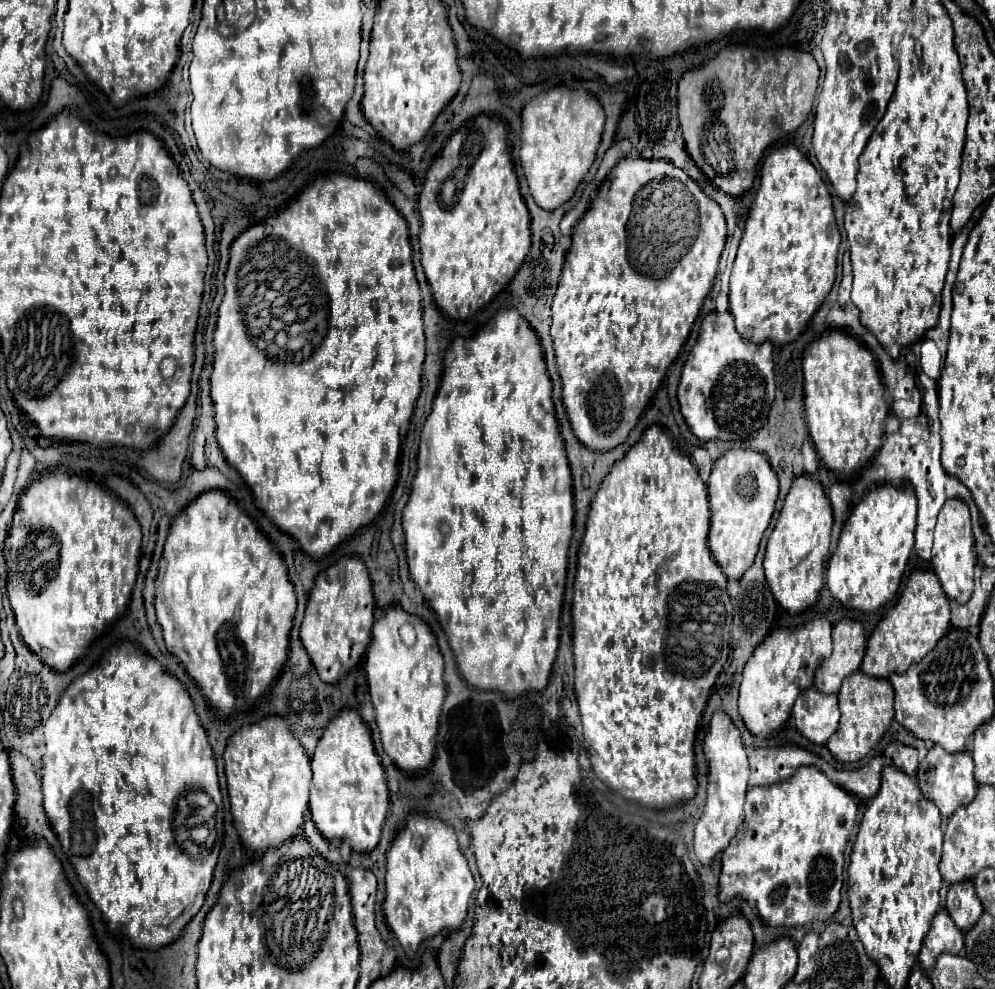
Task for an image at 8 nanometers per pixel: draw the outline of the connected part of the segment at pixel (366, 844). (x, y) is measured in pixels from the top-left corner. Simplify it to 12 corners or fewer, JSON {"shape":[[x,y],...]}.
{"shape":[[346,709],[314,751],[310,813],[330,843],[372,851],[388,787]]}

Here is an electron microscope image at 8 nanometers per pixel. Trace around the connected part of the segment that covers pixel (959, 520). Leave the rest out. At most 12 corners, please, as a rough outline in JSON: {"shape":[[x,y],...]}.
{"shape":[[948,501],[938,515],[932,569],[968,603],[976,557],[970,511]]}

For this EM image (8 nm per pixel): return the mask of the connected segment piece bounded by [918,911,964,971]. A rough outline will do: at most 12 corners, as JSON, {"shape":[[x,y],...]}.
{"shape":[[946,911],[932,927],[918,955],[920,965],[934,969],[942,953],[960,953],[964,933]]}

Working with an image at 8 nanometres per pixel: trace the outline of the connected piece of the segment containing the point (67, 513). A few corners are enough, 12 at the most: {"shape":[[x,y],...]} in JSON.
{"shape":[[80,475],[20,497],[4,559],[32,653],[64,673],[126,615],[130,507]]}

